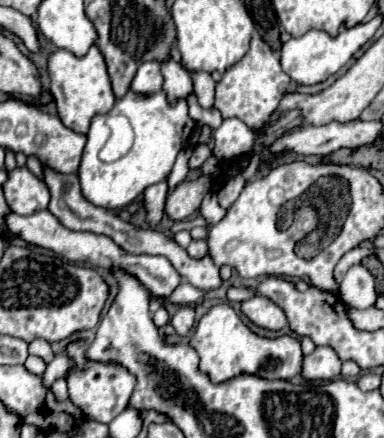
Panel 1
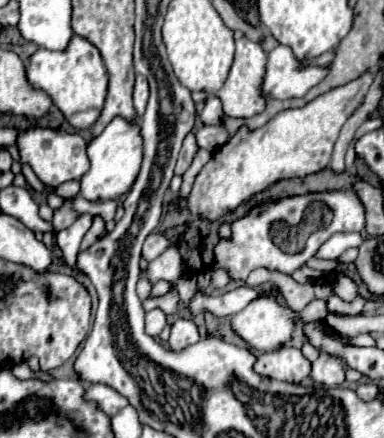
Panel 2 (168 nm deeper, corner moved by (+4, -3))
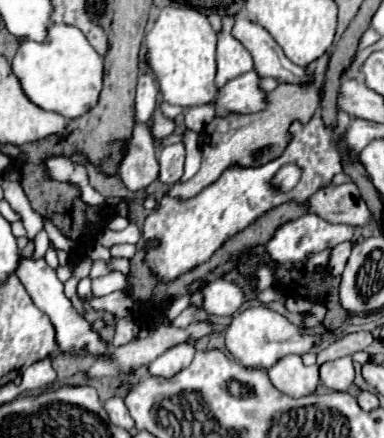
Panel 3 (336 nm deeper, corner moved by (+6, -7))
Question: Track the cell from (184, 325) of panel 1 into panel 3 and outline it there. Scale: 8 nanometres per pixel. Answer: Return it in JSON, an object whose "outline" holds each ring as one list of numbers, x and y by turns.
{"outline":[[192,341,178,343,178,345,170,347,156,361,150,363,150,375,158,375,158,377,176,375,182,367,190,365,190,361,194,357,194,351,196,351,196,347,194,347]]}

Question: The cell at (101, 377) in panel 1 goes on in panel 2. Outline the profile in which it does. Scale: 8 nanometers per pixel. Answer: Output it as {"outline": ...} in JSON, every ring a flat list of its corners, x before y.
{"outline":[[90,385,86,389,86,399,90,401,96,401,100,405,100,409,108,415,108,417,114,417,120,409,124,409,124,403,128,405,128,399,124,399,118,391,114,391,112,387,108,385]]}

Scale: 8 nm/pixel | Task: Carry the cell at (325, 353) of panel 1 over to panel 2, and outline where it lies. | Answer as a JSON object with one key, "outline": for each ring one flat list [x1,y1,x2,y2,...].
{"outline":[[320,353,320,357,312,363,310,377,324,387,336,387,346,381,346,365,338,357]]}

